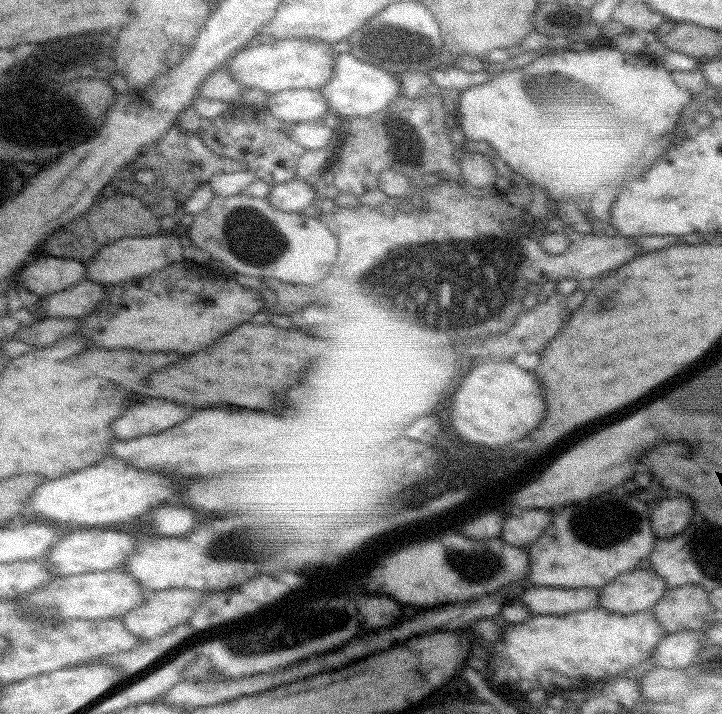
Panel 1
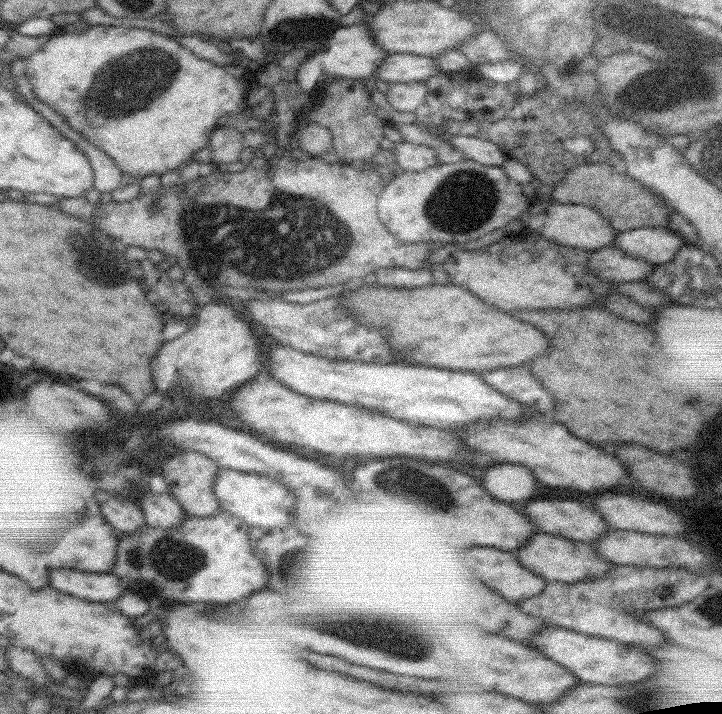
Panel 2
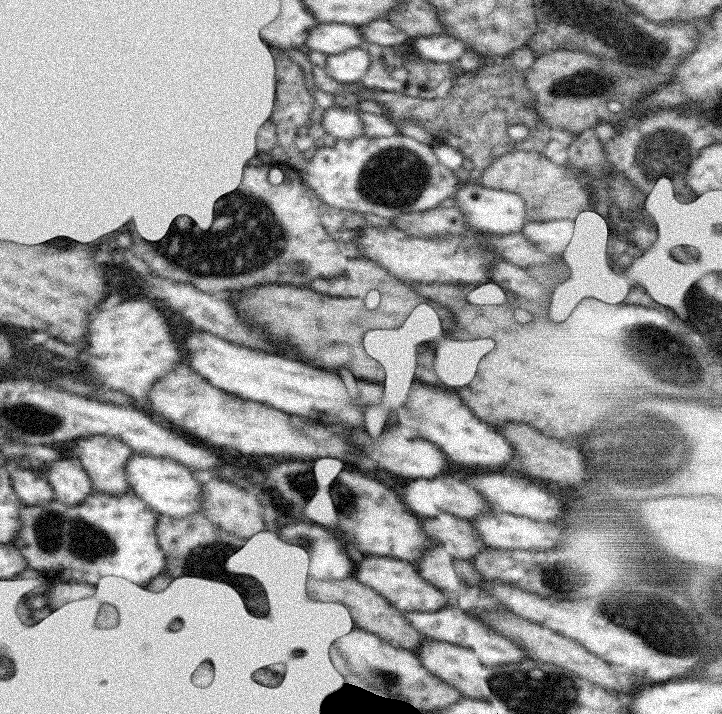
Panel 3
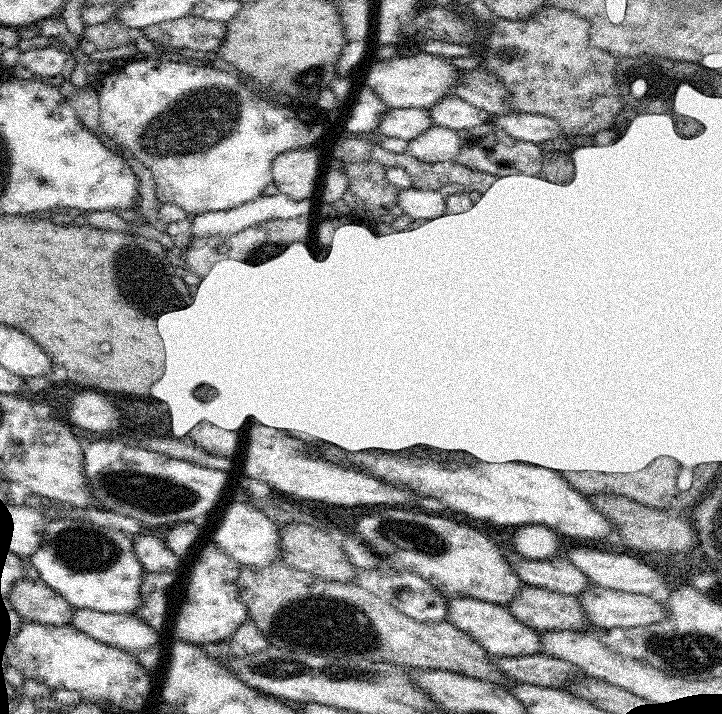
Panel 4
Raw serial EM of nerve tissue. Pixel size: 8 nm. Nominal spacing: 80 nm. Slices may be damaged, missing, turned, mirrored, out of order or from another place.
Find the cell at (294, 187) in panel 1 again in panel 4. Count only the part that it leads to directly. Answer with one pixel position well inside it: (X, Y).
(419, 203)

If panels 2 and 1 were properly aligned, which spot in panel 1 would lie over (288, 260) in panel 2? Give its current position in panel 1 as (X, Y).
(434, 313)

